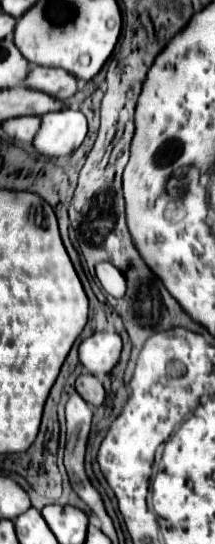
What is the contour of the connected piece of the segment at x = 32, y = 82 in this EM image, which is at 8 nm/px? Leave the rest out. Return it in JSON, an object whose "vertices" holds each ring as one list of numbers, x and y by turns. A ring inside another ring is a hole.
{"vertices":[[33,65,23,83,29,85,31,89,49,93,61,101,73,97,73,93,79,87,77,77,71,75,69,71,63,71,61,67,41,67,41,65]]}

